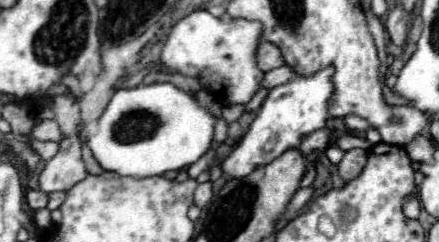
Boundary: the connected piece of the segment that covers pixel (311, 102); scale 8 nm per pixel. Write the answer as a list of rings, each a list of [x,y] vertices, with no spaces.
[[[325,67],[313,75],[295,75],[289,83],[273,87],[267,99],[263,101],[249,131],[243,135],[235,151],[223,161],[225,177],[235,179],[239,175],[249,175],[255,167],[267,165],[273,159],[277,159],[283,151],[301,145],[301,139],[305,135],[311,135],[313,131],[325,127],[329,119],[331,97],[335,91],[335,85],[331,81],[333,73],[333,67]]]

